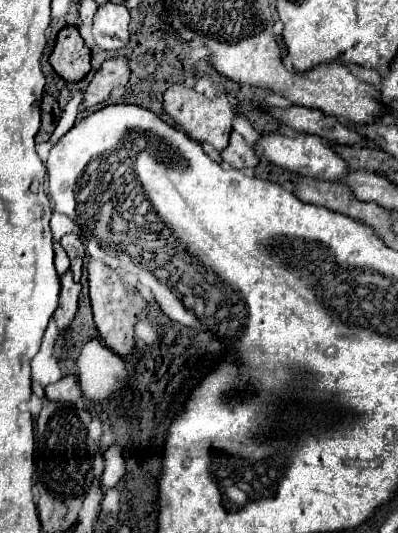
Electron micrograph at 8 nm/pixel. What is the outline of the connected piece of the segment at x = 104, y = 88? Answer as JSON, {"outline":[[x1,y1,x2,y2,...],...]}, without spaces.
{"outline":[[127,57,121,59,107,59,101,69,93,75,87,91,85,91,85,107,93,107,97,103,103,103,113,87,123,87,127,85,131,75,129,61]]}

